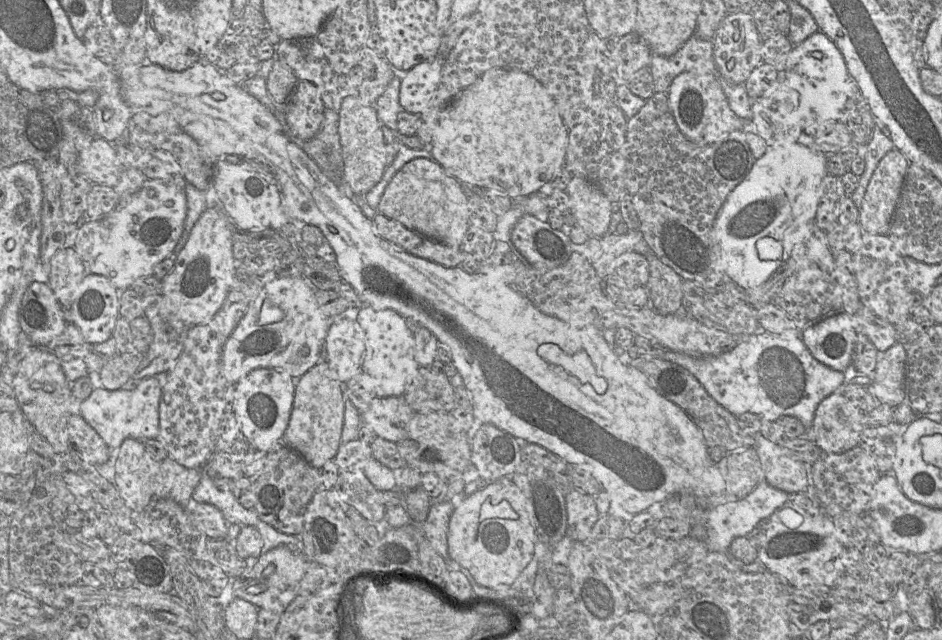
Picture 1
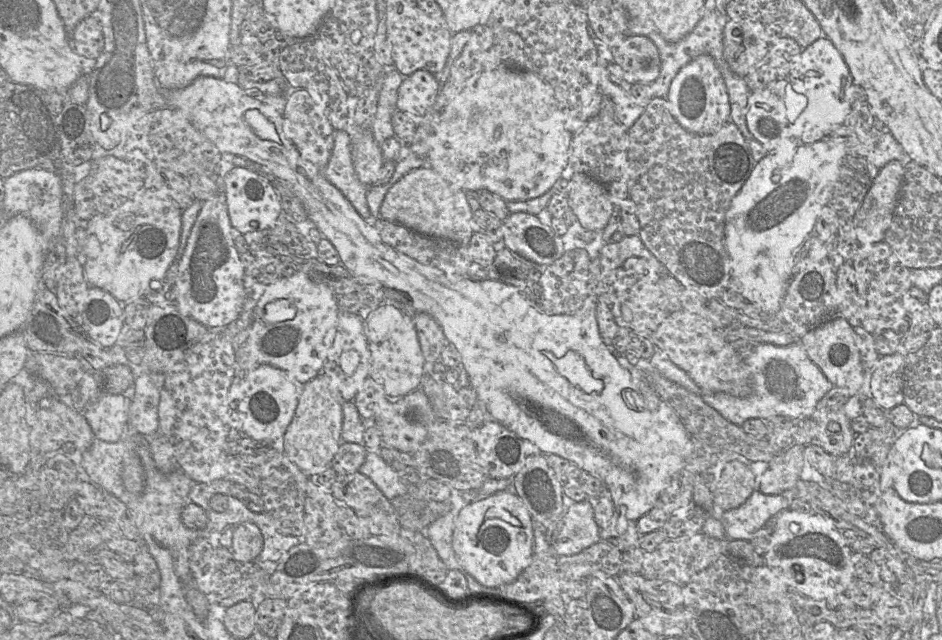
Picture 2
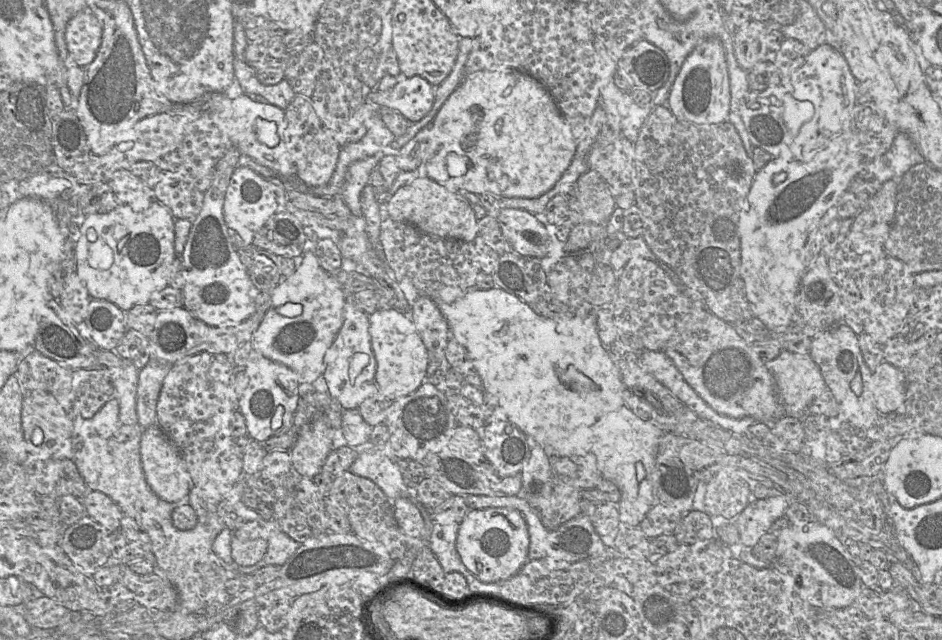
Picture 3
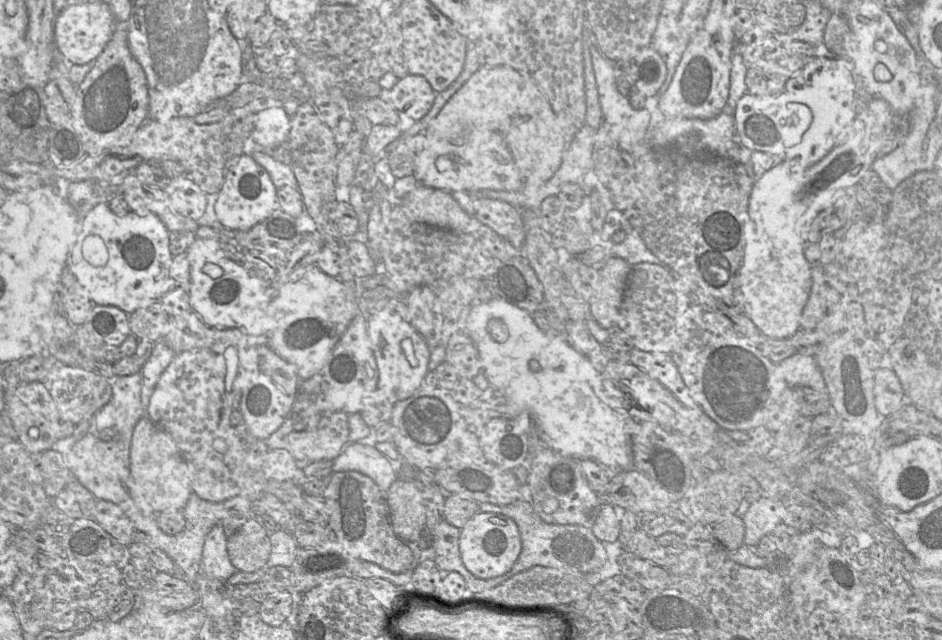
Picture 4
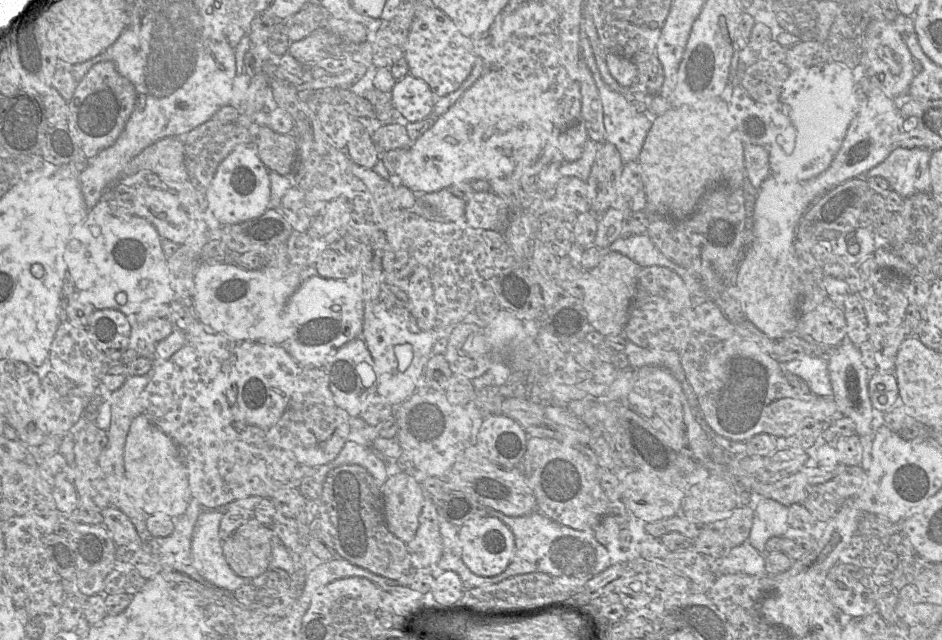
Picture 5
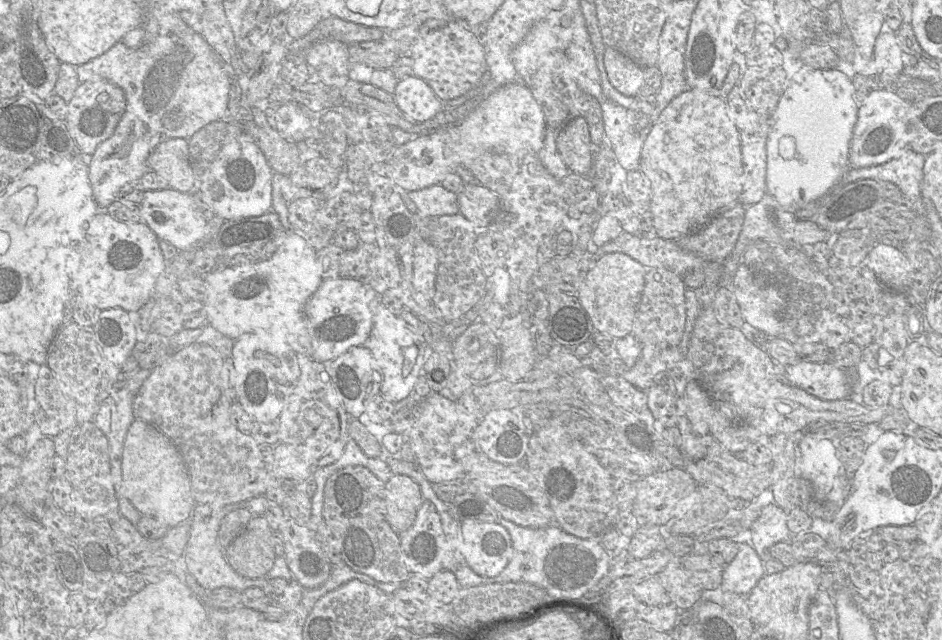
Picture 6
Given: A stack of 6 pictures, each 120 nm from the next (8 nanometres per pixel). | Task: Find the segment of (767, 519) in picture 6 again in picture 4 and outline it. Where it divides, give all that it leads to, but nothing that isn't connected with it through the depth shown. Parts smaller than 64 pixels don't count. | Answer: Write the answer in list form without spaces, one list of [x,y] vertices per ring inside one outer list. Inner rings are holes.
[[[761,497],[752,503],[743,515],[744,544],[756,547],[762,537],[769,535],[783,522],[785,505],[781,498]]]

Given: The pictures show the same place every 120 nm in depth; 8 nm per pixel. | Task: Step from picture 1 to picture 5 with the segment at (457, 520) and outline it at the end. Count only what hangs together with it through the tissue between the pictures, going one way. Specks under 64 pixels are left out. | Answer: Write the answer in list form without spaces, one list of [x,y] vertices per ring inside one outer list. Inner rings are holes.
[[[487,515],[467,521],[459,527],[458,538],[464,564],[478,576],[499,575],[512,560],[515,550],[514,534],[510,527],[496,516]]]

